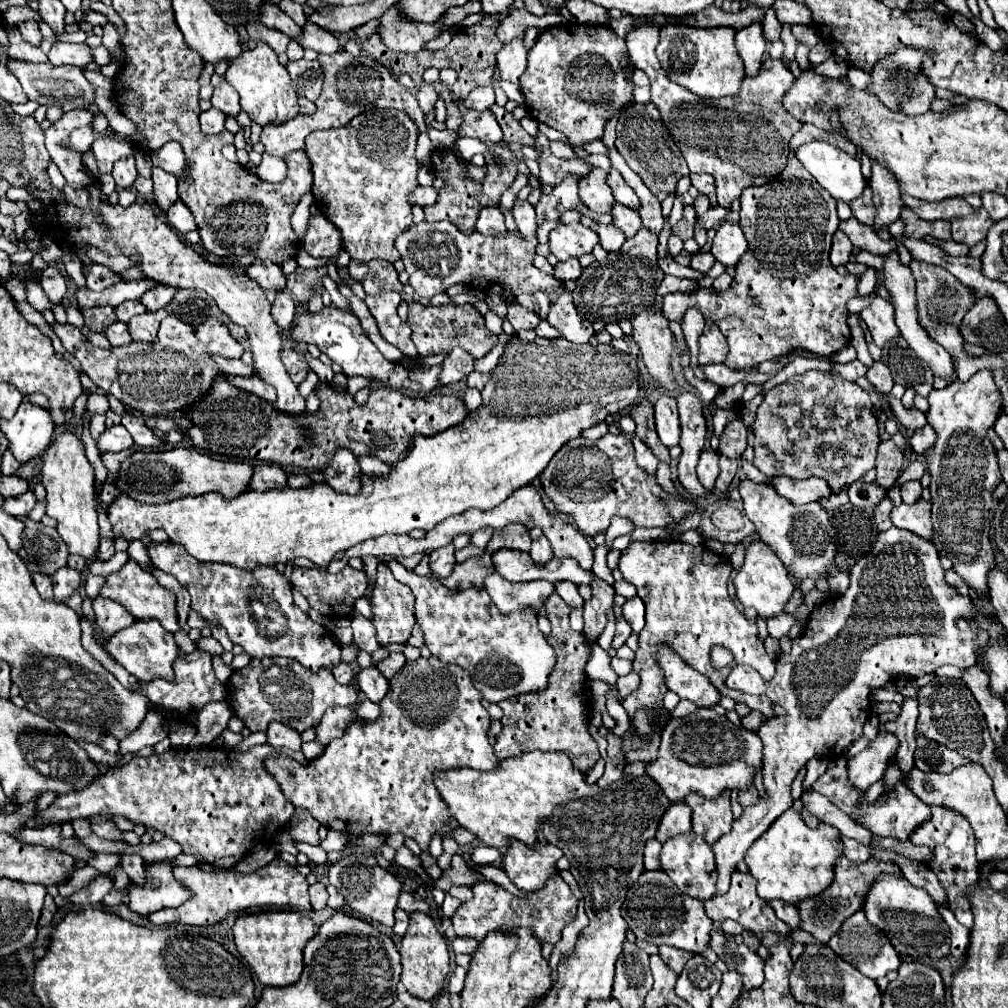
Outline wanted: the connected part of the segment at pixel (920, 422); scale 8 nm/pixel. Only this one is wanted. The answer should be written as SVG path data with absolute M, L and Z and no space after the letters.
M887 393L887 399L889 399L889 405L891 405L893 413L895 413L895 421L899 421L899 425L903 425L905 429L911 429L911 431L913 429L921 429L927 423L925 421L925 413L921 413L919 409L905 409L901 405L901 401L891 397L889 393Z

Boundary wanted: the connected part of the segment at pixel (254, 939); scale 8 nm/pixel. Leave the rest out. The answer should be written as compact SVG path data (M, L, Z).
M275 911L243 915L235 921L233 937L237 951L251 965L257 979L265 987L287 987L297 983L303 971L303 947L315 935L315 925L299 911Z

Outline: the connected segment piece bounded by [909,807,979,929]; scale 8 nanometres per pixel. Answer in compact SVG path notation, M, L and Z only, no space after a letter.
M933 807L931 809L933 815L927 823L923 823L921 827L917 827L917 831L911 835L911 843L913 845L925 845L933 851L933 859L929 861L931 871L937 875L937 879L941 881L943 889L947 891L947 903L949 909L955 913L957 921L961 925L965 925L967 929L973 927L973 915L971 915L971 903L965 895L965 887L975 885L979 881L979 861L975 859L975 837L973 837L973 829L967 823L967 819L951 809L943 809L943 807Z

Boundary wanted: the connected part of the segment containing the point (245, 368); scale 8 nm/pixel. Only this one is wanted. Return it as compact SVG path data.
M215 357L215 361L219 363L219 367L225 371L225 375L241 375L241 377L251 377L255 371L251 365L243 363L241 359L223 359L223 357Z

